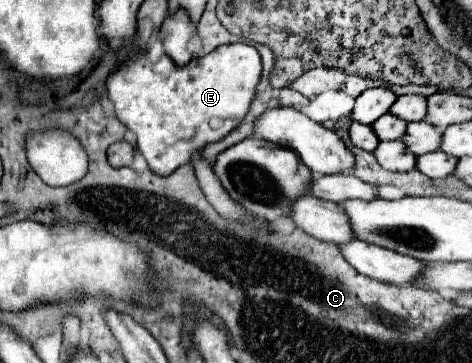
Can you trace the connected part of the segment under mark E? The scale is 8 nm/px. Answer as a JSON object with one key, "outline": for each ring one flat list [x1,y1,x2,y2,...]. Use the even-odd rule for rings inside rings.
{"outline":[[223,44,213,52,191,60,185,66,175,64,169,56,149,64,145,56,127,60,117,72,107,78,107,98,115,108,115,116,137,136,137,148,145,156,149,168,161,176,169,176,179,166,191,160,207,144,223,140,247,116,261,80,261,56,251,44]]}

